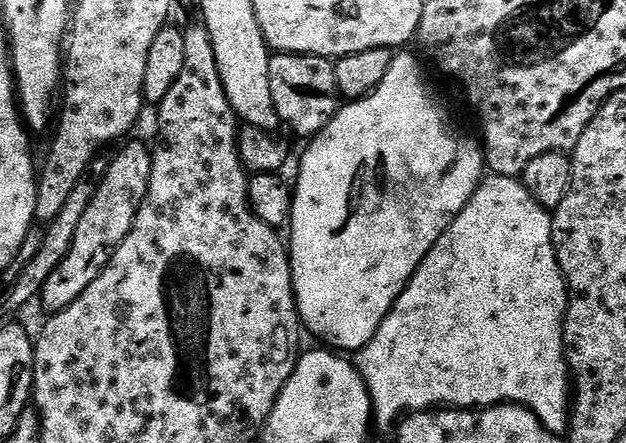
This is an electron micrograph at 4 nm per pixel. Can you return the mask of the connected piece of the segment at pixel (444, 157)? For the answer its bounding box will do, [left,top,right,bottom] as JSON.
[288,52,484,352]

